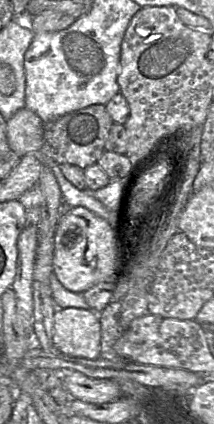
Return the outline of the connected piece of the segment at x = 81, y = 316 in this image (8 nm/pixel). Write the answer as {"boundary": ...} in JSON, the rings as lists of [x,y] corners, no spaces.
{"boundary":[[[57,309],[54,317],[53,343],[62,354],[98,359],[101,356],[99,313],[91,309]]]}

